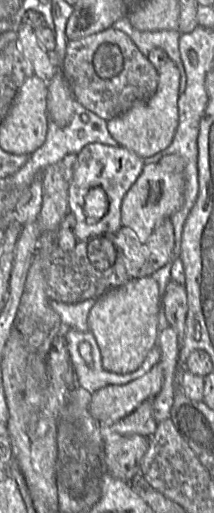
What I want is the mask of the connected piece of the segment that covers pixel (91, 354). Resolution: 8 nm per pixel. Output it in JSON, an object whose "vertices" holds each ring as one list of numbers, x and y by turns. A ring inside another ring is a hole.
{"vertices":[[64,328,62,336,73,366,76,386,91,394,104,386,127,384,143,376,158,364,161,358,160,348,155,345,137,370,127,374,117,374,103,369,100,349,90,331,81,332]]}

